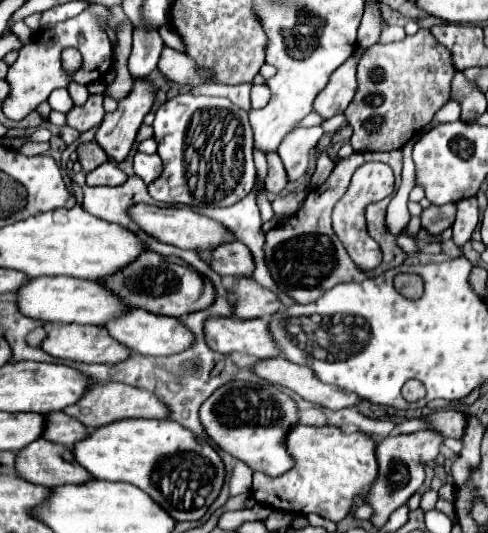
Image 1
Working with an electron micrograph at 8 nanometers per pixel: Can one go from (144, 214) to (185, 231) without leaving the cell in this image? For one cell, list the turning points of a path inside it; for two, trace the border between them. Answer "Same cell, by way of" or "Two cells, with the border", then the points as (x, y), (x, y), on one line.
Same cell, by way of (165, 222)

